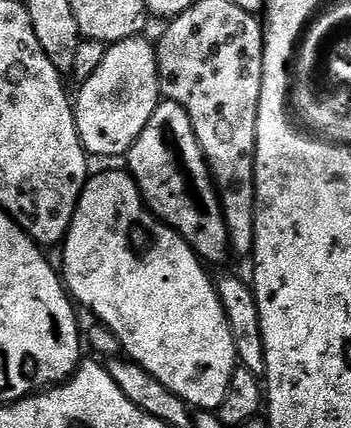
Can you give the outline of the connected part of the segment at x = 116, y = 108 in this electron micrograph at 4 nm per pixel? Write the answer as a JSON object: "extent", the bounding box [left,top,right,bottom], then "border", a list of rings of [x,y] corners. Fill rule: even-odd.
{"extent":[74,36,162,158],"border":[[[143,36],[111,43],[94,76],[83,82],[79,89],[80,95],[74,98],[74,109],[78,136],[85,150],[100,158],[127,155],[134,140],[142,136],[142,128],[150,124],[154,108],[162,101],[156,46]]]}

